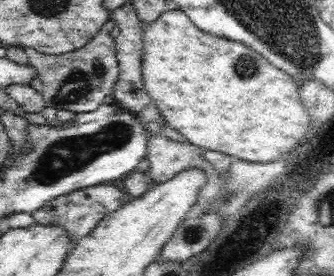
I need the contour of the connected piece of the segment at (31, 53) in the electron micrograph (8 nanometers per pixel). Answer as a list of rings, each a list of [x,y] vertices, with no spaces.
[[[113,20],[107,21],[98,35],[85,46],[61,55],[48,55],[35,48],[23,47],[28,62],[35,67],[43,83],[42,96],[47,107],[69,110],[73,113],[93,112],[111,100],[119,76],[114,38],[111,31],[116,27]]]

